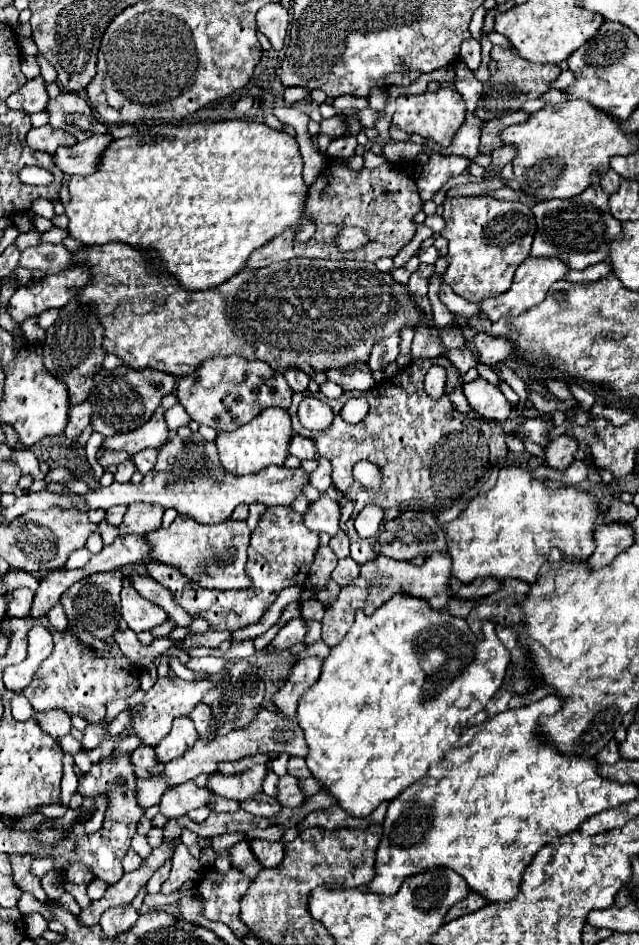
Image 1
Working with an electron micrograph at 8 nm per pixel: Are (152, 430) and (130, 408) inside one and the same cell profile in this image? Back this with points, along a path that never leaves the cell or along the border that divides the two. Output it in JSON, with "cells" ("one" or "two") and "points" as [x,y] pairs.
{"cells":"two","points":[[140,424],[143,424],[146,421],[150,420],[152,414],[154,414],[154,412],[158,409],[158,406],[160,406]]}

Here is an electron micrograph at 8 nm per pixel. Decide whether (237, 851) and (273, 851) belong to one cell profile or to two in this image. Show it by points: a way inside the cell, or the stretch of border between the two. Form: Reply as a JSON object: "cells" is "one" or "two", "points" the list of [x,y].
{"cells":"two","points":[[249,841],[249,845],[252,849],[252,852],[255,854],[257,861],[260,861],[260,864],[264,866],[264,869]]}

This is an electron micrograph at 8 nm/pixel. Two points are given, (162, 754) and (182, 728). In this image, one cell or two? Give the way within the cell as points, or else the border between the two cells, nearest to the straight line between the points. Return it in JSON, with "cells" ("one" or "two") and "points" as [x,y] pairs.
{"cells":"one","points":[[163,751]]}

